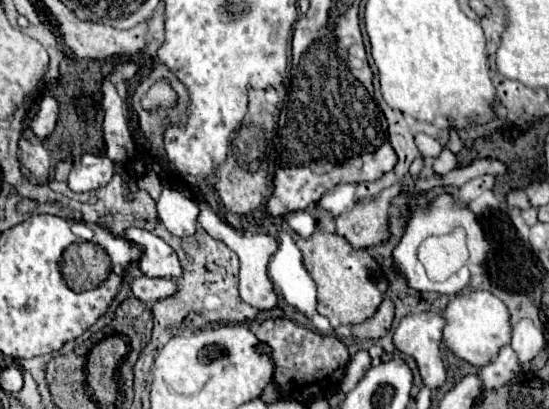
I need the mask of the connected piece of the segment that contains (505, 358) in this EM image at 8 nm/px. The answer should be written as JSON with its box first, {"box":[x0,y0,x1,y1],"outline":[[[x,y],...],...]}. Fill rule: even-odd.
{"box":[478,345,522,389],"outline":[[[504,345],[504,349],[500,349],[492,363],[478,369],[478,377],[486,389],[498,389],[512,381],[520,371],[522,367],[516,359],[516,353],[512,351],[510,345]]]}

